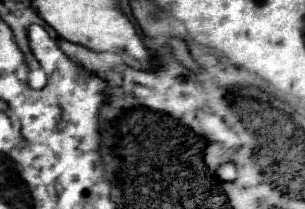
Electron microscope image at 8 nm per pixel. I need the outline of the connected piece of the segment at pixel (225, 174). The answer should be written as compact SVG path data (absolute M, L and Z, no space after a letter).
M225 162L225 164L221 164L221 166L217 168L217 176L219 176L221 180L227 180L227 182L235 180L235 176L237 176L237 168L235 168L235 164L233 164L233 162Z

